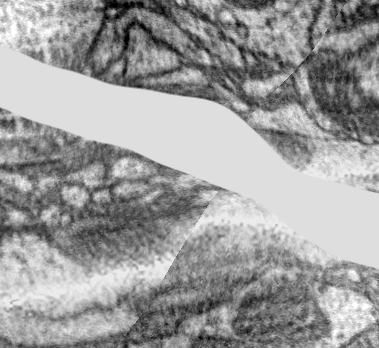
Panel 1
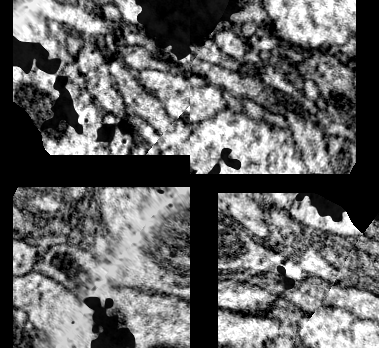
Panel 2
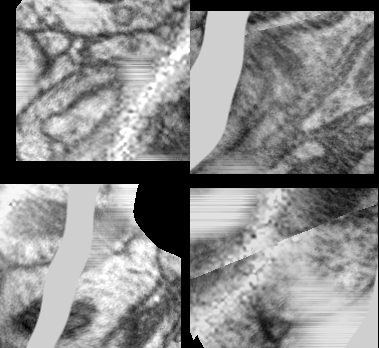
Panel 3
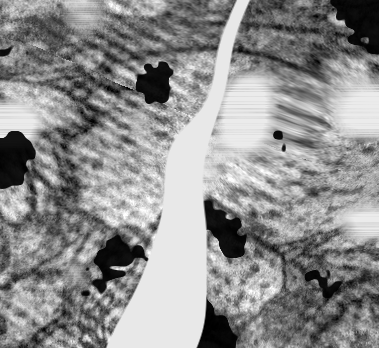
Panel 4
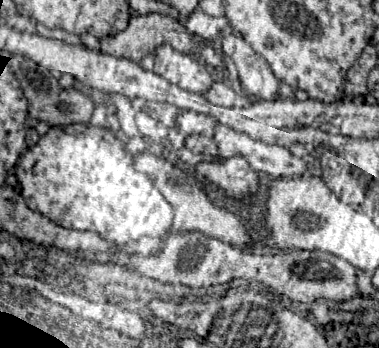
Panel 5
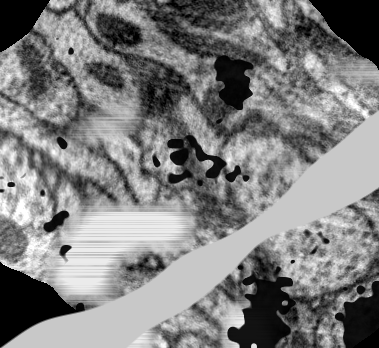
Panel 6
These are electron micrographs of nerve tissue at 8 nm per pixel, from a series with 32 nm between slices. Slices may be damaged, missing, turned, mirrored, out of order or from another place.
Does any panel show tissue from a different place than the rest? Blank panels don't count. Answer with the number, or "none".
4

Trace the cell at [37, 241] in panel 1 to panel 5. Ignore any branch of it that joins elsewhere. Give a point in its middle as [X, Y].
[81, 176]

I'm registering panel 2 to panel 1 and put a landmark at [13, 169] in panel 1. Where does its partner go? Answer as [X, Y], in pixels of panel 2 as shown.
[281, 95]

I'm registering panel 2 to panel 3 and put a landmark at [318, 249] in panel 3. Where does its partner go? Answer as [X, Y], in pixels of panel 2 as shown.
[299, 11]

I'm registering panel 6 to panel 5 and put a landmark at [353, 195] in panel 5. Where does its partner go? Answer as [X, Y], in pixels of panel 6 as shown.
[59, 78]

